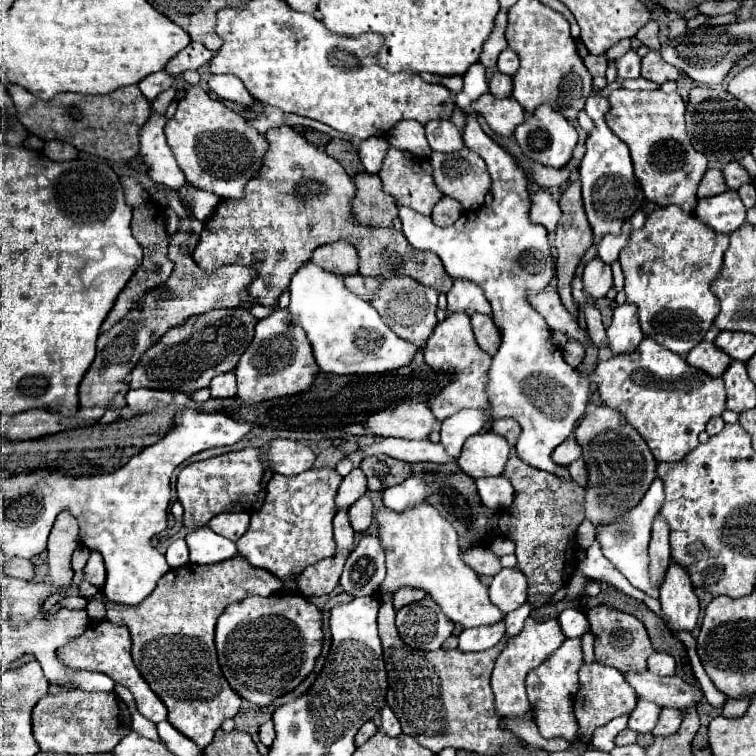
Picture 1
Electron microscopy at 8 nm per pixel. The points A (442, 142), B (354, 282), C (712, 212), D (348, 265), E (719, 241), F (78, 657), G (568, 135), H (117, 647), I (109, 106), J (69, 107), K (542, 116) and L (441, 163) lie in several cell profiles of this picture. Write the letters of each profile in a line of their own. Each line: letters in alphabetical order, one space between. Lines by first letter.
A
B
C
D
E
F H
G K
I J
L

